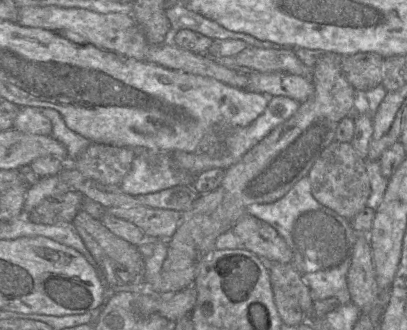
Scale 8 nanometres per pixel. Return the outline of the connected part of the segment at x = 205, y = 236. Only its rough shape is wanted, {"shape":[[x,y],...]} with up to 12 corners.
{"shape":[[343,57],[311,97],[199,195],[152,293],[193,286],[216,239],[308,176],[355,111]]}

